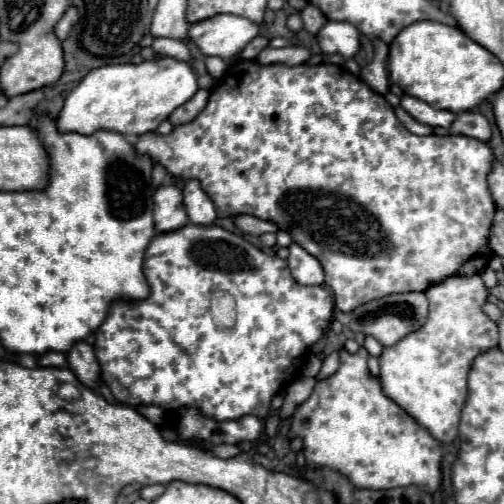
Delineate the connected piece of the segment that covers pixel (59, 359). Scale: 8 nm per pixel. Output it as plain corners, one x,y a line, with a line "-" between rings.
48,352
38,360
38,364
42,367
64,367
66,363
66,354
61,352

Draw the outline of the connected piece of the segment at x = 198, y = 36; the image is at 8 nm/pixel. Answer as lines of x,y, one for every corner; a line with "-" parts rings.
218,14
210,20
200,20
188,26
188,38
204,56
218,56
228,66
236,62
244,46
256,38
258,26
242,16

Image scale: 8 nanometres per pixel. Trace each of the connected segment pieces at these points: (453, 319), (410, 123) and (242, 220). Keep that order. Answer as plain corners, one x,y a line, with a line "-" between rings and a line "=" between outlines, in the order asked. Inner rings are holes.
480,276
448,278
442,284
430,286
426,298
430,302
426,324
396,346
384,348
380,380
388,398
404,408
438,442
450,444
458,436
456,424
468,396
470,364
482,352
498,346
498,326
484,312
488,290
=
400,106
396,108
396,116
398,116
398,120
412,132
412,134
418,134
418,136
428,136
428,134
432,134
432,126
426,126
426,124
420,124
420,122
416,122
410,114
406,114
=
238,216
238,218
234,218
234,224
242,232
248,232
254,236
262,236
264,232
278,232
278,226
274,222
266,222
266,220
254,218
254,216

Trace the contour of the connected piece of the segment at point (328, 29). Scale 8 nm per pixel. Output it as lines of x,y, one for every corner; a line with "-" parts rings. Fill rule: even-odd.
328,22
318,32
318,44
322,54
340,54
350,60
360,50
360,32
348,22

